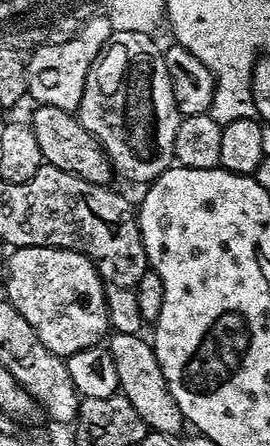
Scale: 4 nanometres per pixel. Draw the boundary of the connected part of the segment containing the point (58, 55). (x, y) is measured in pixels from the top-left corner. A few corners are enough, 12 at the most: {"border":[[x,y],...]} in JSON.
{"border":[[105,16],[27,57],[29,97],[75,113],[112,37]]}

